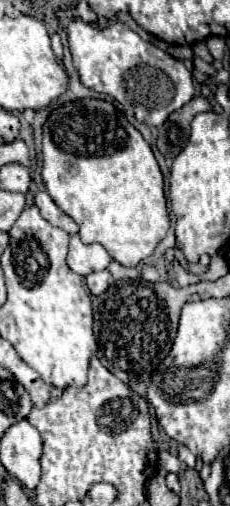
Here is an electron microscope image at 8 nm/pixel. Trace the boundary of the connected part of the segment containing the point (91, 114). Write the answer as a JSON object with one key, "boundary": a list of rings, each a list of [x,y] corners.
{"boundary":[[[79,98],[55,108],[43,124],[41,178],[51,200],[79,224],[85,244],[101,244],[113,260],[137,266],[169,230],[163,174],[151,146],[111,102]]]}

